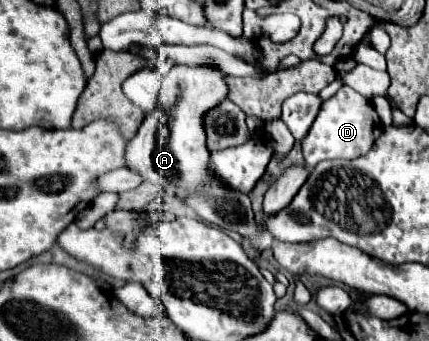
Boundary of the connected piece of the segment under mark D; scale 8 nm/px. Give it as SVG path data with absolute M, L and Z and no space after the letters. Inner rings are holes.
M340 87L328 101L322 103L316 121L310 127L310 133L302 141L304 163L312 171L320 161L326 159L358 159L370 151L374 141L382 133L382 123L370 103L350 87Z

